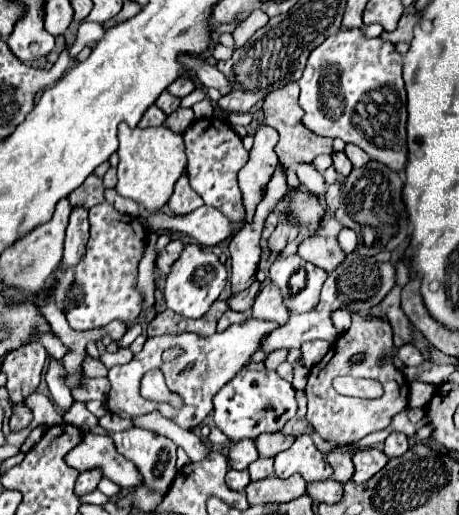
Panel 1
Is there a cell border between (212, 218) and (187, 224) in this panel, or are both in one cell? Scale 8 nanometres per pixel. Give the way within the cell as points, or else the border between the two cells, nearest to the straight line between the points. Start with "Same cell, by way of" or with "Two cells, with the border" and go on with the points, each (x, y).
Same cell, by way of (199, 220)

